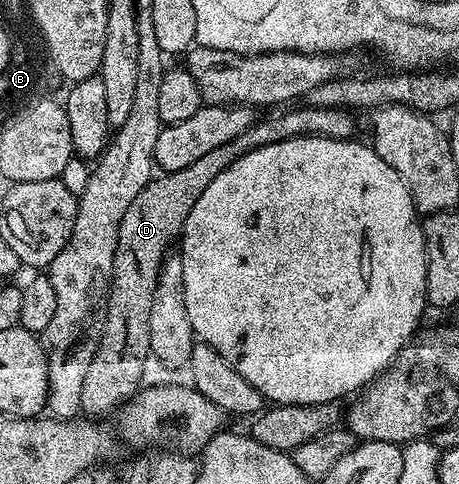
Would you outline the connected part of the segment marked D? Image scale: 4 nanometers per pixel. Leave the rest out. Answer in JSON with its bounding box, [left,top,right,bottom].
[81,105,358,417]

